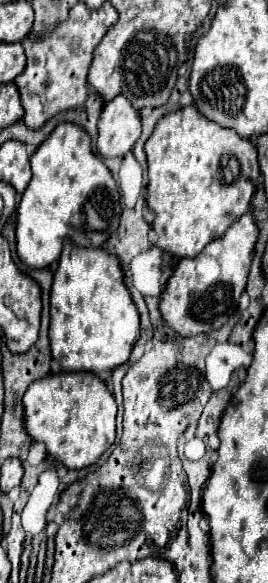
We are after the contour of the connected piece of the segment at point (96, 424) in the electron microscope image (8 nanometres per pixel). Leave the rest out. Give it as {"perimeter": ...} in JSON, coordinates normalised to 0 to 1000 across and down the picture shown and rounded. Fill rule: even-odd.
{"perimeter":[[[216,640],[127,654],[90,678],[97,739],[127,756],[172,763],[179,780],[201,780],[254,804],[306,804],[373,787],[373,780],[425,760],[433,750],[433,691],[396,657],[351,640]]]}

